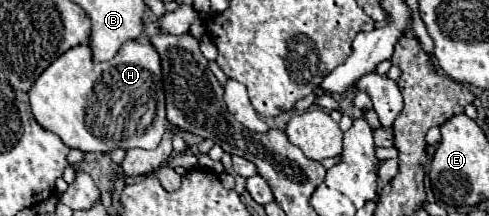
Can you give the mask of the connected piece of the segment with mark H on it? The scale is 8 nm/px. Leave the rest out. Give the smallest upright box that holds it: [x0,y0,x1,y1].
[28,41,168,153]

